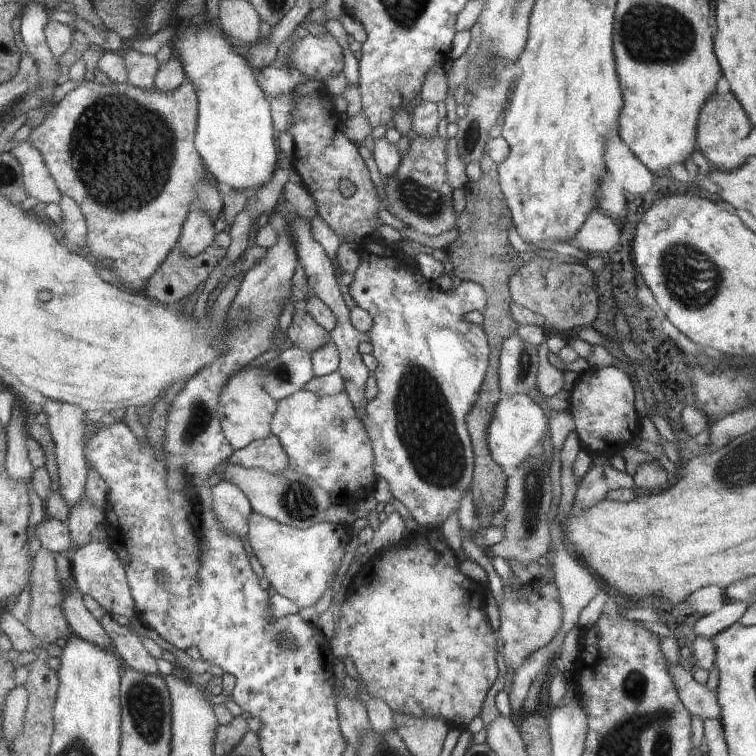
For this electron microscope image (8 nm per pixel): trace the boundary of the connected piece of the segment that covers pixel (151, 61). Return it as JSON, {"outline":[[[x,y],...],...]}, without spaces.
{"outline":[[[134,48],[121,53],[128,72],[127,83],[140,87],[140,90],[150,90],[158,72],[159,62],[156,56],[141,53]]]}

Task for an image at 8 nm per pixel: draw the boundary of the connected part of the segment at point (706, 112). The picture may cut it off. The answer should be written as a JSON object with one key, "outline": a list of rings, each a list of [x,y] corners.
{"outline":[[[721,80],[718,84],[718,92],[703,106],[702,116],[699,117],[697,149],[707,158],[711,166],[732,172],[742,164],[746,164],[746,160],[752,156],[752,150],[742,144],[750,134],[748,117],[750,116],[743,109],[739,99],[729,89],[729,83]]]}

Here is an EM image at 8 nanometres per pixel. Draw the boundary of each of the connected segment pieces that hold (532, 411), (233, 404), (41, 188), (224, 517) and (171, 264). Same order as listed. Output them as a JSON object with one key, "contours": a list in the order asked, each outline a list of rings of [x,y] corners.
{"contours":[[[[501,394],[500,400],[494,406],[492,420],[488,424],[486,442],[492,458],[505,472],[514,471],[523,464],[536,446],[542,442],[542,438],[549,431],[546,413],[530,396],[518,394]]],[[[263,365],[259,367],[244,366],[228,381],[227,388],[223,391],[222,404],[218,410],[222,419],[223,433],[234,450],[243,449],[257,438],[272,435],[271,424],[275,413],[278,412],[278,402],[262,388],[262,380],[260,380],[262,368],[264,368]]],[[[29,138],[20,142],[12,151],[22,163],[30,196],[45,203],[57,201],[62,194],[48,170],[42,150],[36,148]]],[[[228,480],[218,482],[212,488],[212,494],[215,501],[215,513],[218,515],[219,521],[223,523],[224,530],[227,530],[228,534],[236,534],[246,541],[248,519],[254,511],[247,494]]],[[[216,243],[206,247],[196,256],[186,256],[178,248],[174,248],[142,292],[148,295],[148,298],[156,299],[156,302],[166,306],[174,305],[191,294],[196,295],[196,288],[200,283],[206,282],[212,271],[226,258],[226,251]]]]}

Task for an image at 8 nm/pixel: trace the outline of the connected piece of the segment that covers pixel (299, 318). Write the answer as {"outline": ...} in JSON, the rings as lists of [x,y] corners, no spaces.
{"outline":[[[302,306],[294,310],[286,336],[294,347],[305,350],[309,355],[320,346],[324,346],[324,342],[328,344],[331,341],[330,333],[326,332]]]}

